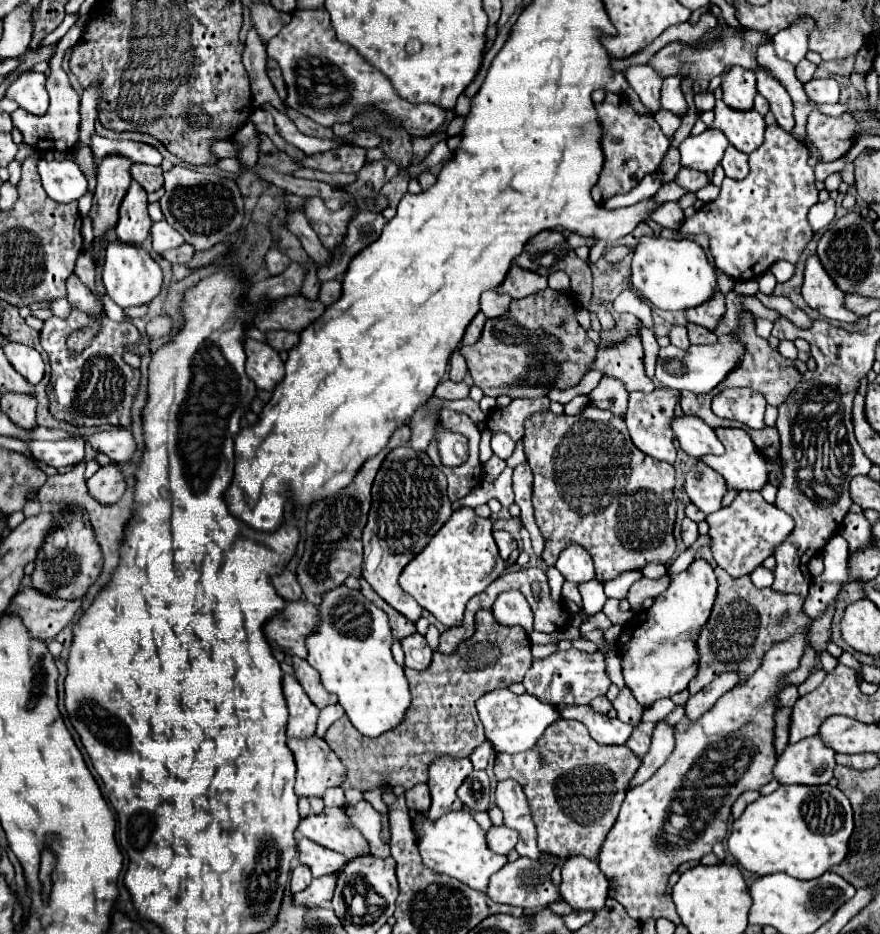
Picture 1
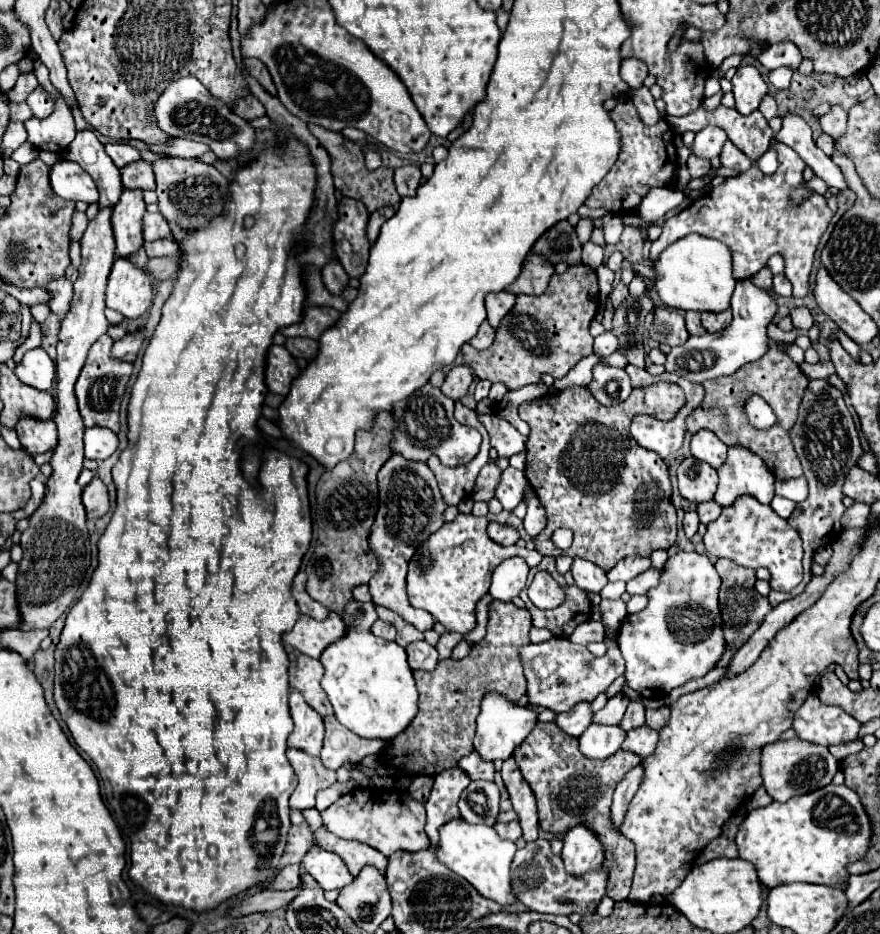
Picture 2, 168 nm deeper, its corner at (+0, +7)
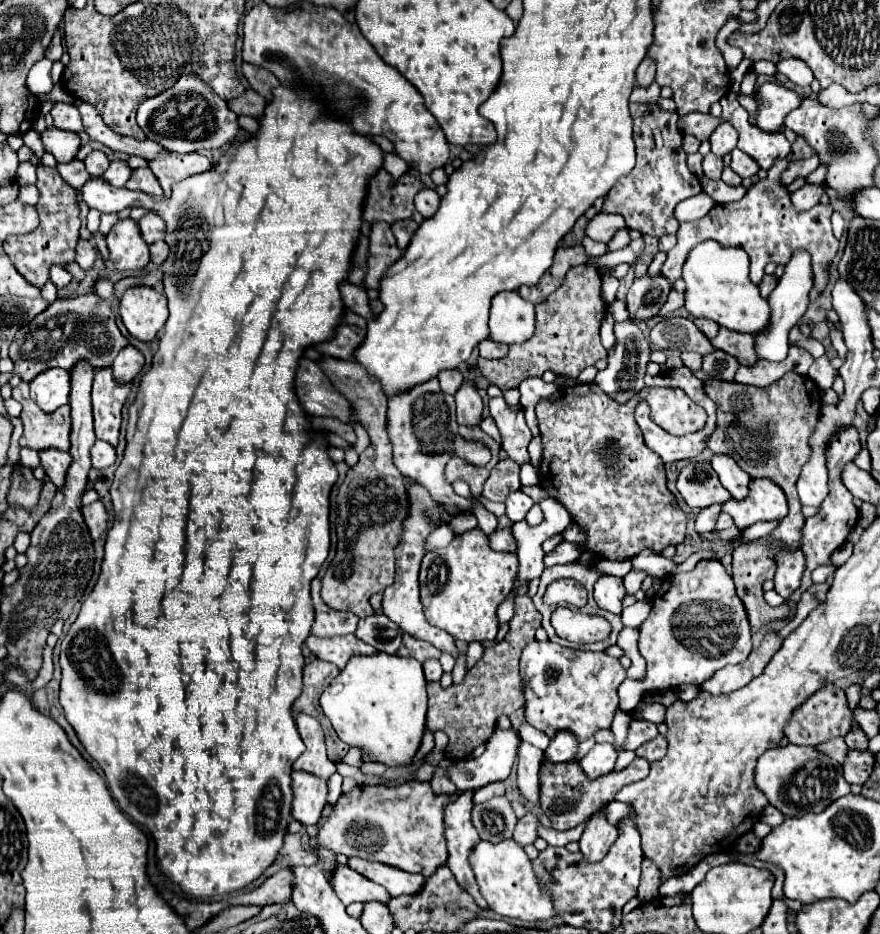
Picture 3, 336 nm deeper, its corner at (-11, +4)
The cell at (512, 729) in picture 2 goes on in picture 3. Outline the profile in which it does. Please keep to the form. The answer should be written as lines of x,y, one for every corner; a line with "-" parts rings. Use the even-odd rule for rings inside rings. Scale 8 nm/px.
496,729
486,743
486,751
480,757
472,761
458,761
448,767
452,783
460,791
476,791
488,783
504,781
510,775
520,743
520,737
510,729

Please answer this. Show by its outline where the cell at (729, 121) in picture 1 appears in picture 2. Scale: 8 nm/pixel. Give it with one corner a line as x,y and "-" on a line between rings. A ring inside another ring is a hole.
723,104
717,106
715,110
697,108
693,114
687,114
687,116
683,116
683,118
667,116
667,122
669,122
669,126
671,126
675,132
679,132
679,134
683,134
683,132
687,132
687,130
699,132
699,130
705,128
705,126
719,126
719,128
723,128
723,130
727,132
729,140
731,140
737,148
741,148
751,160
759,160
759,158
767,152
769,142
771,142
771,138
773,138
773,130
769,128
765,116
763,116
759,110
755,110
755,112
749,114
749,116
743,116
743,114
737,114
735,108
727,108
727,106
723,106

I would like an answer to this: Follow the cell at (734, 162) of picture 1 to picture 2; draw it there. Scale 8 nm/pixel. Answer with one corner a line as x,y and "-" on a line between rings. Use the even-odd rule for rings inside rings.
727,140
723,146
723,152
721,152
721,166
733,168
737,172
745,172
751,168
751,160
737,146
733,146
733,142

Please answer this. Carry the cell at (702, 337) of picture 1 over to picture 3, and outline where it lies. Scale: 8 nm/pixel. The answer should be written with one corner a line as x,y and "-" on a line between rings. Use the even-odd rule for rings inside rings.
694,319
694,323
696,323
696,327
708,337
708,339
714,339
716,337
716,333
718,333
718,325
716,325
716,321
704,321
704,319

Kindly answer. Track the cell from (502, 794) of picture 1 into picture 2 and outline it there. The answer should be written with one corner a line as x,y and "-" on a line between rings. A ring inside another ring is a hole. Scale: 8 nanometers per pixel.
507,758
503,762
501,768
501,776
503,782
507,786
509,792
509,800
513,802
513,810
517,812
517,820
523,828
523,838
527,842
537,840
539,834
539,824
537,824
537,802
535,802
535,794
529,788
529,784
525,782
525,778
521,776
517,764
513,758

